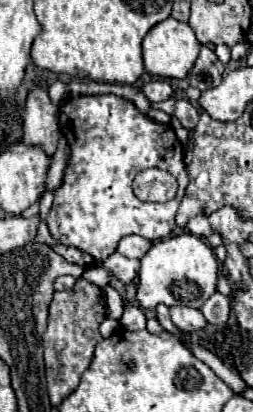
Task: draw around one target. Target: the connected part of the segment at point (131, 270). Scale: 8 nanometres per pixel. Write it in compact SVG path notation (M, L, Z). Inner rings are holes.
M114 253L106 261L102 261L100 265L110 269L113 278L120 279L124 285L128 285L136 277L140 261L138 259L128 259L128 257L120 255L120 253Z

